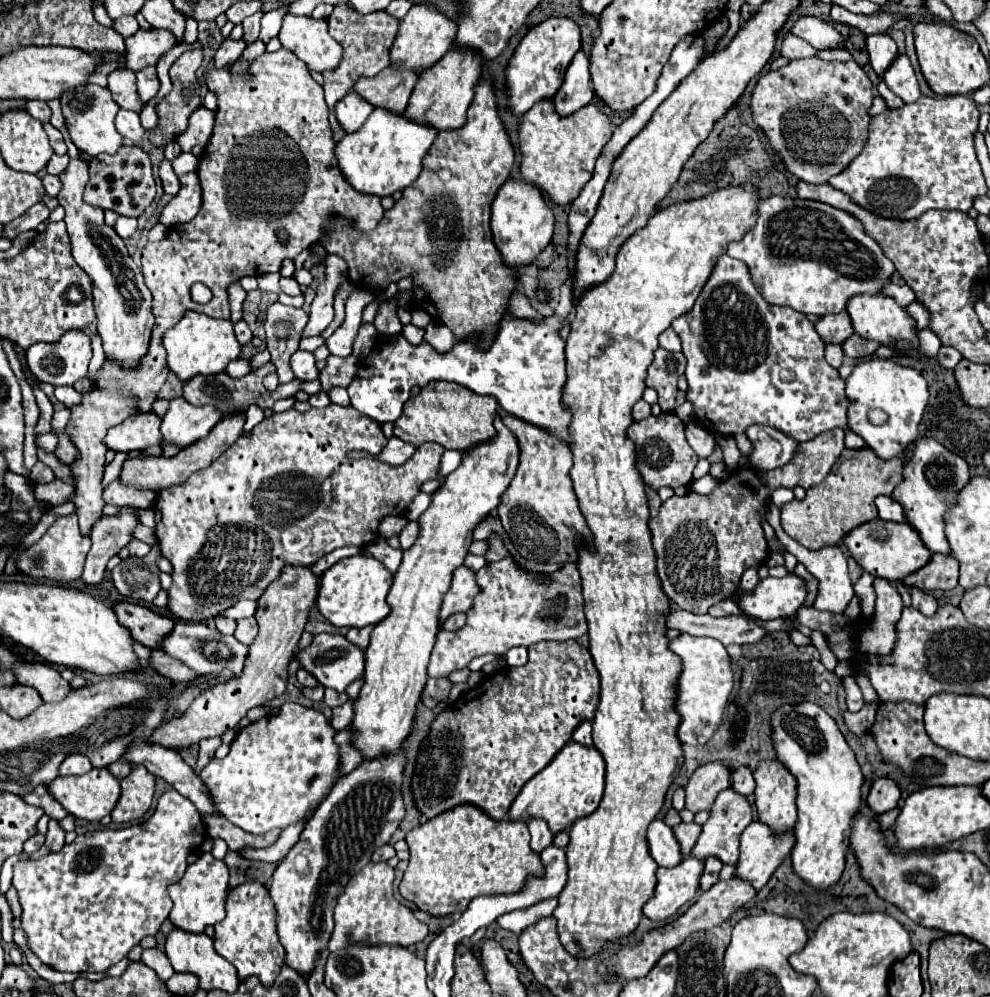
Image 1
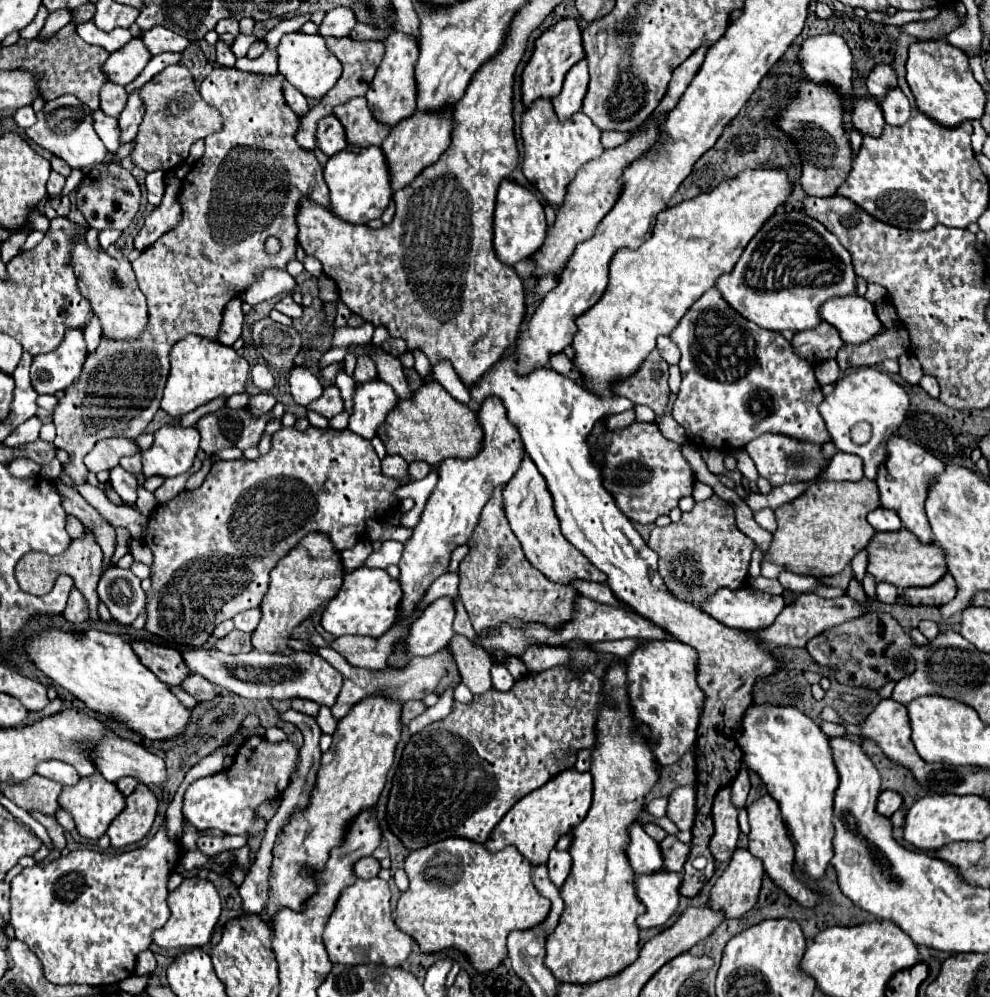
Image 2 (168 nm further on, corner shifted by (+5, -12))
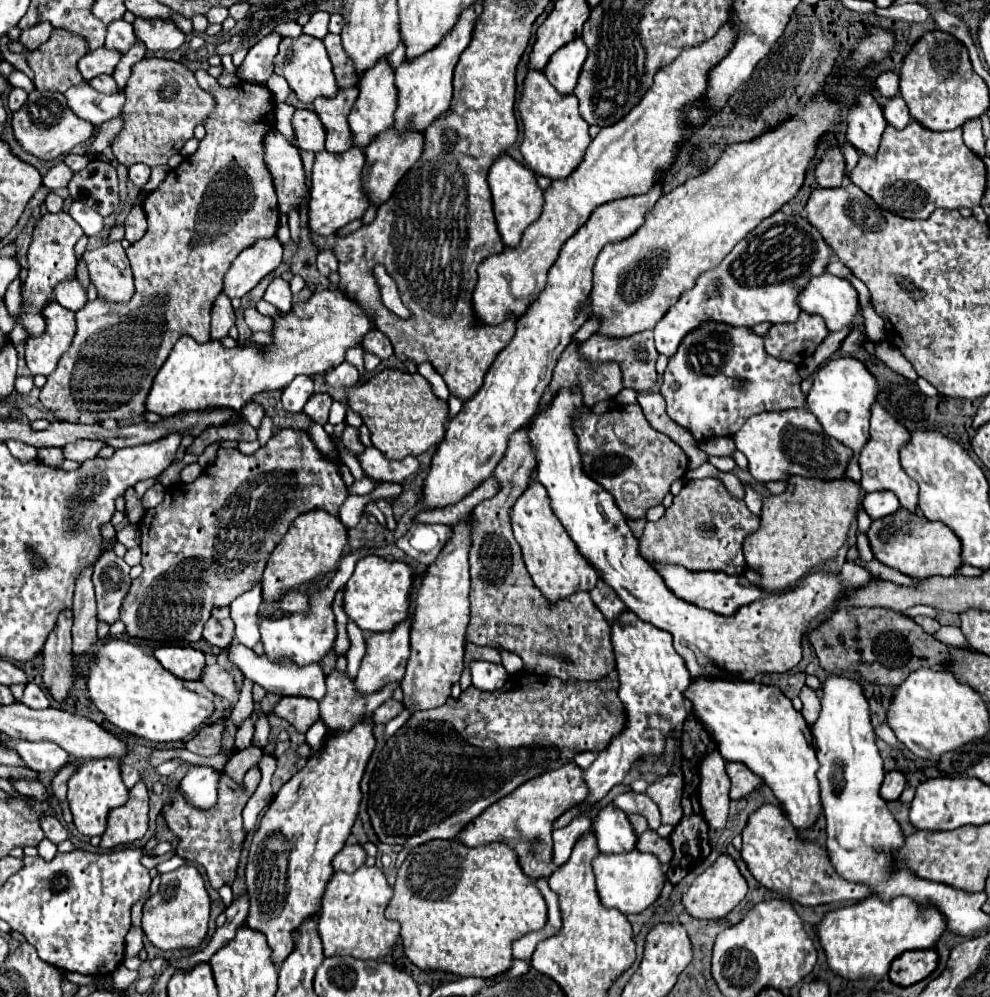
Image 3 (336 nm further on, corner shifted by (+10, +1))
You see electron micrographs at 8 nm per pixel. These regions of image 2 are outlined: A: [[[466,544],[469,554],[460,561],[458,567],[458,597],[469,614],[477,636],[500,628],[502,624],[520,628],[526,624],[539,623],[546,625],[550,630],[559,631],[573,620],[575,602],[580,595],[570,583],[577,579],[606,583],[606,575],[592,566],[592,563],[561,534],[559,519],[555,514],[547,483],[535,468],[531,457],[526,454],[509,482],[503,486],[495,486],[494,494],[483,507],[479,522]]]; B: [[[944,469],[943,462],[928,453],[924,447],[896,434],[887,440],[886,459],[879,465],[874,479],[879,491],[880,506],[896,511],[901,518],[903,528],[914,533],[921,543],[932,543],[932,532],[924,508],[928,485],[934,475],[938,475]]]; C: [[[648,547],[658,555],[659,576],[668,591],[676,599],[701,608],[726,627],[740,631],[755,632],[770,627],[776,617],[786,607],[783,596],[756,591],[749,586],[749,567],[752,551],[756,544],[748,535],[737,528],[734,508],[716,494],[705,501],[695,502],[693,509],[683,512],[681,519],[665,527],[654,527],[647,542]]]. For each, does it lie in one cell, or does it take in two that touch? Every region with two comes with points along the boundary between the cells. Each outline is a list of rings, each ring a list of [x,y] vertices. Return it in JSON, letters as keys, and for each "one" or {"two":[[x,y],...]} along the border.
{"A":{"two":[[506,484],[502,491],[503,513],[525,558],[552,582],[569,584]]},"B":"one","C":{"two":[[748,585],[745,584],[734,589],[727,586],[719,588],[700,607]]}}

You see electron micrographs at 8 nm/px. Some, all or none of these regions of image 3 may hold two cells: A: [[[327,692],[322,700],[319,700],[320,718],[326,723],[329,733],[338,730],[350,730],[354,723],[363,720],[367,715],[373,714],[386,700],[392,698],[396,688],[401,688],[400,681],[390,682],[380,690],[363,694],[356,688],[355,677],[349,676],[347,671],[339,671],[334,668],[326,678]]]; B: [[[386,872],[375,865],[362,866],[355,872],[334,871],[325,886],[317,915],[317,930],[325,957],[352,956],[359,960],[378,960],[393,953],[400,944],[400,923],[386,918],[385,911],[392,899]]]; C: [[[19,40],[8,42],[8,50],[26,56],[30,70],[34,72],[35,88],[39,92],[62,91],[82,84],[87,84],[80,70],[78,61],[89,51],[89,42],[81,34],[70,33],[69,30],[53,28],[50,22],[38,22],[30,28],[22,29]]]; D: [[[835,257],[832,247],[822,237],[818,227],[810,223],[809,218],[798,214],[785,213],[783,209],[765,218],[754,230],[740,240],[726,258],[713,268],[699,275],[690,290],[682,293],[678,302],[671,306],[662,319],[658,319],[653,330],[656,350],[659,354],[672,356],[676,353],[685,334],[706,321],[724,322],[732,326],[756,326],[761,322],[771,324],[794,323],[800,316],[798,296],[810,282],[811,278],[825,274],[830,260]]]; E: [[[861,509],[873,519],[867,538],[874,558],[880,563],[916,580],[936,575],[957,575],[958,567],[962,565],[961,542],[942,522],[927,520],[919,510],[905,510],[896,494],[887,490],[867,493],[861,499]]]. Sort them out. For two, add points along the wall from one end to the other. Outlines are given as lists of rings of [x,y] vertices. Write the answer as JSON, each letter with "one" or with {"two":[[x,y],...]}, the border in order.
{"A":"one","B":"one","C":{"two":[[53,28],[50,35],[34,48],[29,48],[18,40]]},"D":"one","E":{"two":[[901,507],[888,515],[873,520]]}}

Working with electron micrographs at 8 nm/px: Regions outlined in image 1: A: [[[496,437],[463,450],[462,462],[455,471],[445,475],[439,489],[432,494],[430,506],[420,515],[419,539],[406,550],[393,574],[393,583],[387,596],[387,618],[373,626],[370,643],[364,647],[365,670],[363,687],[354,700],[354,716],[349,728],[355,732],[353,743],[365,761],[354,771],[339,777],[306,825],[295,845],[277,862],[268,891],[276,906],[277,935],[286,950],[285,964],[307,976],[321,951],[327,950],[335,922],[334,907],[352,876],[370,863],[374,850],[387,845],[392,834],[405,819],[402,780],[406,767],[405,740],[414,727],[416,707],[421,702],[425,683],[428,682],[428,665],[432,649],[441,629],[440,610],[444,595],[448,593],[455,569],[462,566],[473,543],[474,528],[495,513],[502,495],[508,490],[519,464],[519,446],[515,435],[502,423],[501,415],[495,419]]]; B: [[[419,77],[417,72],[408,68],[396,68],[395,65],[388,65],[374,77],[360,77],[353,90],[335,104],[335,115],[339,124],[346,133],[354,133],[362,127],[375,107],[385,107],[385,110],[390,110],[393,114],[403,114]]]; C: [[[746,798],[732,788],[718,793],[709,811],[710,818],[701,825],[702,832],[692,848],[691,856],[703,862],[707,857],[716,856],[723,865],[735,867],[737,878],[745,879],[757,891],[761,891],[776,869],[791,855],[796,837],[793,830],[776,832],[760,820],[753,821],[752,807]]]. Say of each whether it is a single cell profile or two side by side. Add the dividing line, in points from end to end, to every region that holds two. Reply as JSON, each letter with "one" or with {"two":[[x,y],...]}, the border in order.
{"A":{"two":[[403,745],[389,753],[382,753],[365,760]]},"B":{"two":[[353,90],[364,99],[375,106]]},"C":{"two":[[753,821],[740,835],[739,853],[735,866]]}}

